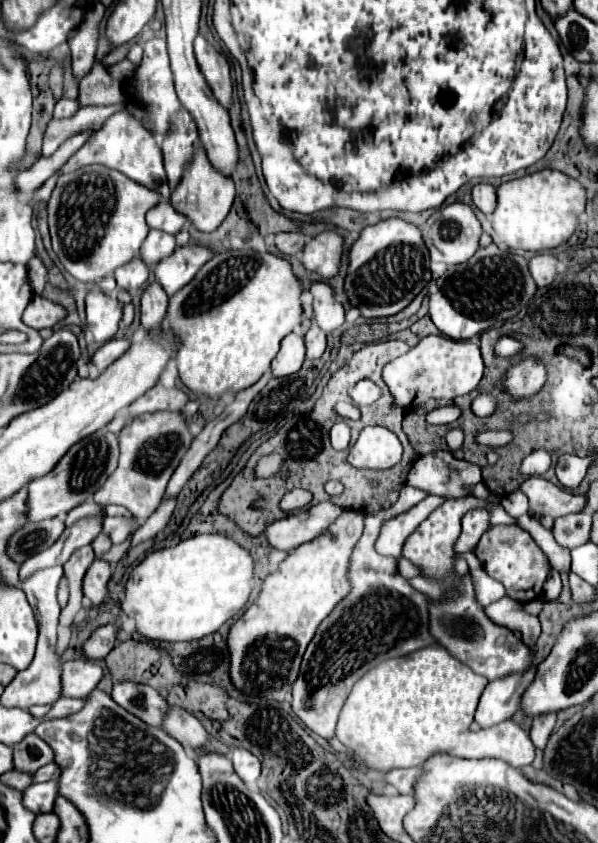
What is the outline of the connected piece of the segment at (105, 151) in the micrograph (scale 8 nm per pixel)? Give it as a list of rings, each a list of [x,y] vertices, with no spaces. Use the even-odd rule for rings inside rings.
[[[128,110],[116,112],[98,132],[94,132],[88,138],[86,146],[82,146],[76,154],[72,154],[70,160],[58,170],[58,176],[66,174],[66,172],[74,172],[88,164],[102,164],[112,170],[118,170],[124,176],[132,178],[134,182],[138,182],[150,190],[156,190],[162,196],[162,200],[170,198],[170,188],[168,188],[166,172],[162,166],[162,152],[156,146],[154,136]]]

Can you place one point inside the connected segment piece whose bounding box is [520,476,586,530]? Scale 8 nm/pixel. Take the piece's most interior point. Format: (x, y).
(546, 500)

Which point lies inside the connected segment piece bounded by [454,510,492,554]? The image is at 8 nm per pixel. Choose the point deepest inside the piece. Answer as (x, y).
(474, 524)

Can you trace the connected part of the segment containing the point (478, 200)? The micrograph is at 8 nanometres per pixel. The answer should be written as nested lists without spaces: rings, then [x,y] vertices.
[[[476,184],[472,188],[472,202],[480,212],[490,216],[496,208],[496,190],[490,184]]]

